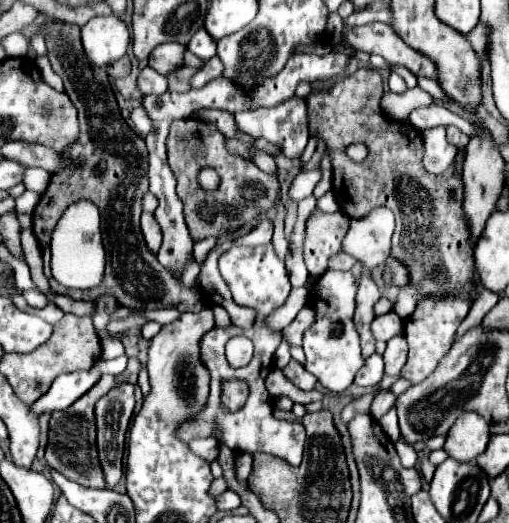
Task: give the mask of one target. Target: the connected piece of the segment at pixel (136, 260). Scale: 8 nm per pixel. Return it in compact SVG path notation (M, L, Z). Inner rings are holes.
M49 21L49 33L45 33L47 57L51 67L65 83L65 93L79 111L81 135L79 141L67 149L63 155L75 161L79 167L51 175L51 183L41 195L39 205L33 211L33 233L41 247L45 277L51 275L49 267L49 237L63 215L63 211L79 199L93 201L101 211L101 233L107 253L105 277L97 289L69 289L63 291L69 297L93 301L101 293L113 293L123 307L131 309L179 309L183 311L201 311L205 307L201 291L191 291L183 283L173 281L173 275L157 261L157 257L147 249L145 239L139 229L141 217L141 199L149 191L147 179L147 149L145 139L137 135L121 117L109 75L97 65L89 65L89 59L83 53L79 27L61 21Z

